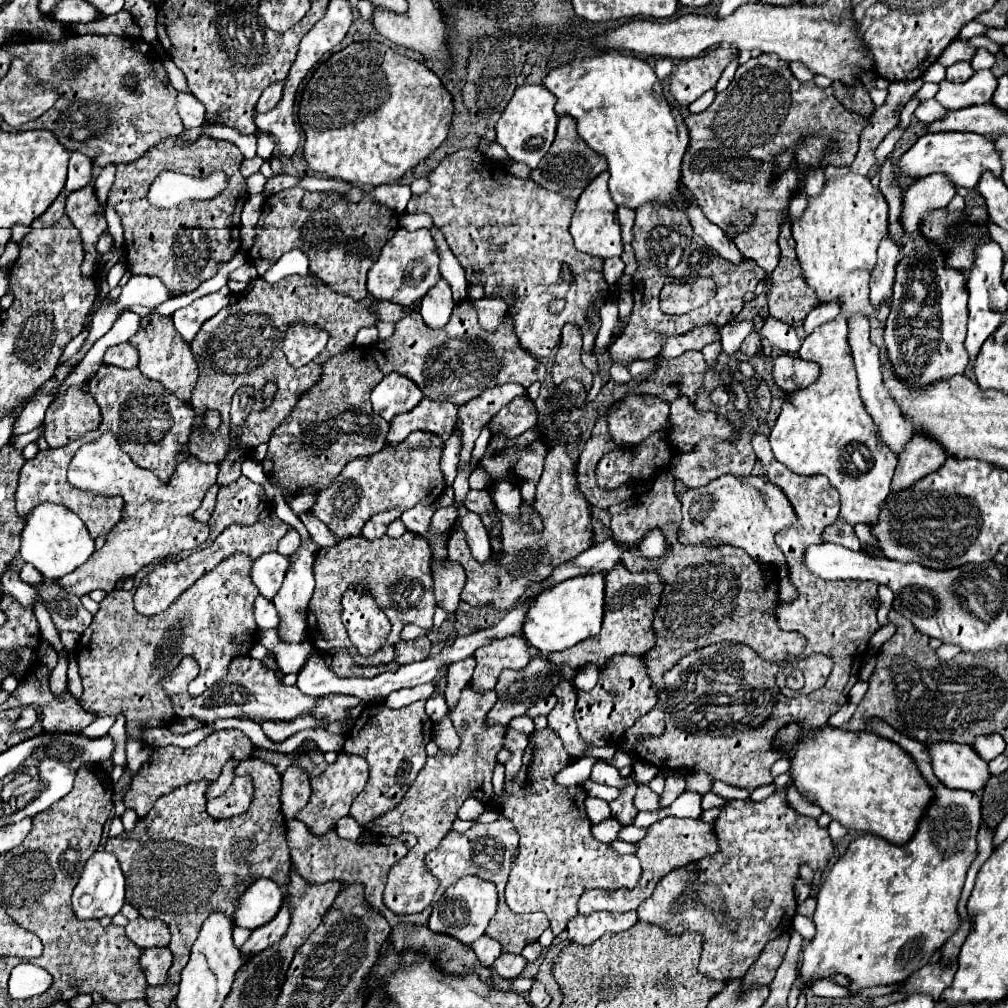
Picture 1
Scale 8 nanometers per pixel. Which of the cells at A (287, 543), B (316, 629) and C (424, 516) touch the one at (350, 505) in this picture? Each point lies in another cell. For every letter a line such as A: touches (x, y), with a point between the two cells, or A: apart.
A: apart
B: touches (349, 536)
C: touches (419, 503)

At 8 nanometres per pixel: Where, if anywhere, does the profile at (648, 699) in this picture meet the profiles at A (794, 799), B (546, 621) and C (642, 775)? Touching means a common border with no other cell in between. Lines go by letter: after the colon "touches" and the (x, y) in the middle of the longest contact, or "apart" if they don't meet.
A: apart
B: apart
C: apart

